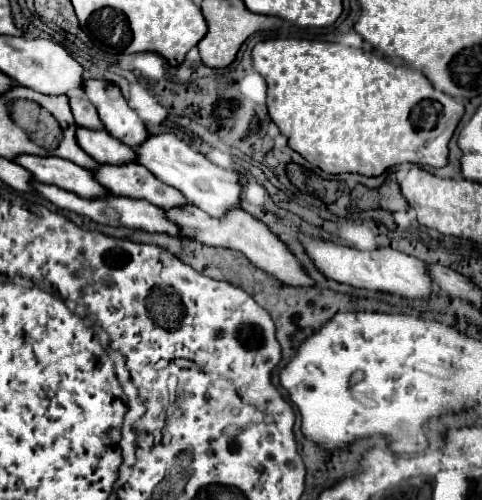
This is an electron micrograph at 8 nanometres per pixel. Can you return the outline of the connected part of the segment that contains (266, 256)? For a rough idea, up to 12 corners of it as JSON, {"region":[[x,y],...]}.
{"region":[[194,205],[170,209],[200,243],[242,251],[292,287],[316,281],[298,257],[242,209],[214,219]]}

